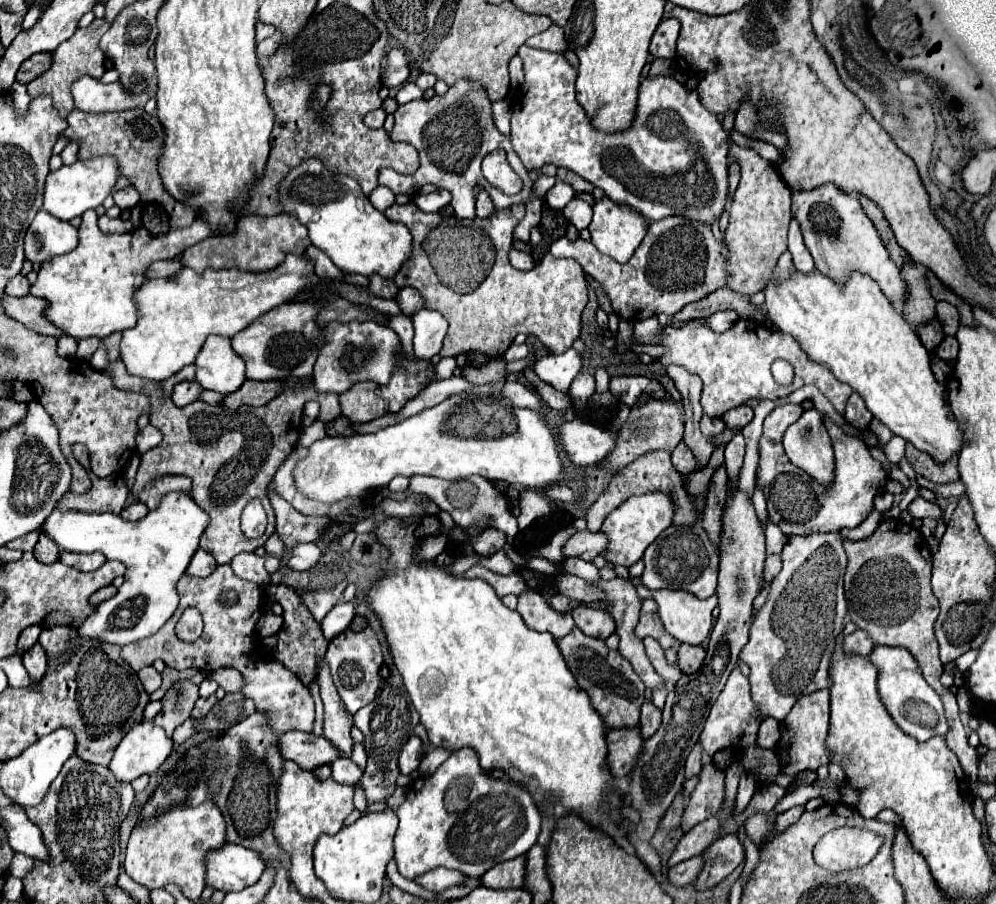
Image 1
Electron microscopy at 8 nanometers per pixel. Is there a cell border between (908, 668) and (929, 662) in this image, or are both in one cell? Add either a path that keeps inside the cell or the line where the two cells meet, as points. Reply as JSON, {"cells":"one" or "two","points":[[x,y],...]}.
{"cells":"two","points":[[875,644],[902,646],[902,648],[906,648],[907,651],[912,653],[912,656],[918,661],[922,669],[924,680],[940,695],[945,715]]}

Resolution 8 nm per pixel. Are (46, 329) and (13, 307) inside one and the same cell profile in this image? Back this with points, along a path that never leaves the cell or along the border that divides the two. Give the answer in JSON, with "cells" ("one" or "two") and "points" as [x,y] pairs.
{"cells":"one","points":[[30,317]]}

